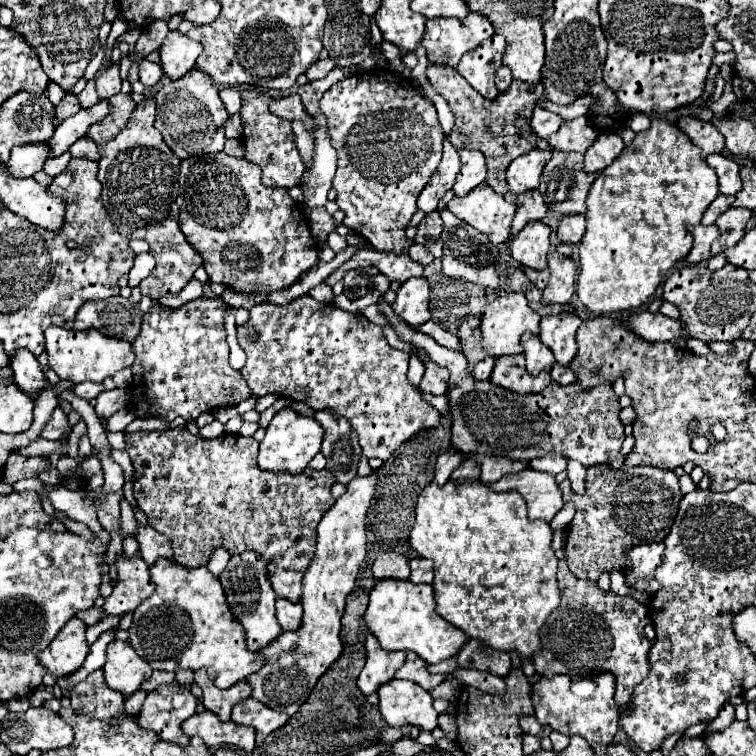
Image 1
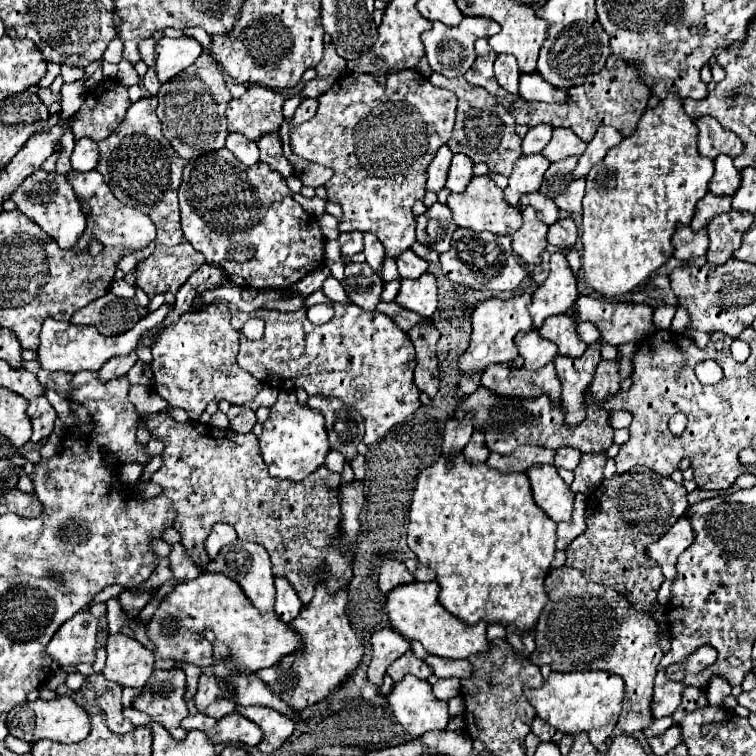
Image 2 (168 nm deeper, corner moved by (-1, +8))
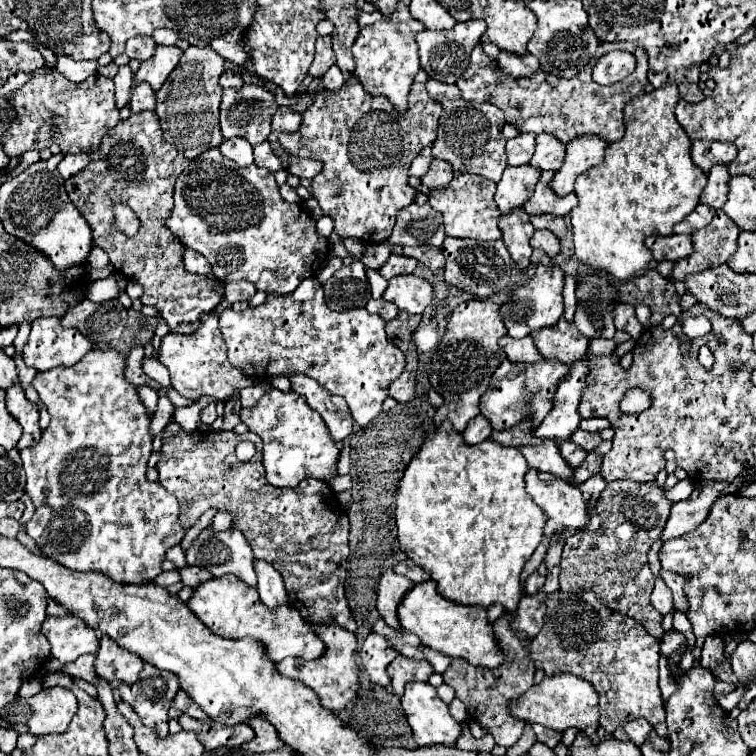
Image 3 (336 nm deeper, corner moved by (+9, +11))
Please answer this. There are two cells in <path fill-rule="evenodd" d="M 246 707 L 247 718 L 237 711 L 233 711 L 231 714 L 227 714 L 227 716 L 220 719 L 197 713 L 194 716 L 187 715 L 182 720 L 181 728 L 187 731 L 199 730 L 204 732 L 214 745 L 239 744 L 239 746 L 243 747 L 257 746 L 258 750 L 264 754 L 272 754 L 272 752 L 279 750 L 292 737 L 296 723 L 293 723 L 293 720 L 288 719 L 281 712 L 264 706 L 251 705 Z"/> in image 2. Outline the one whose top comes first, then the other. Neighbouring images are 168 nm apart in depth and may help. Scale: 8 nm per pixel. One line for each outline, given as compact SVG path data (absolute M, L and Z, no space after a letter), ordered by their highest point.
M246 706L247 719L254 722L263 730L263 738L257 745L259 751L264 754L272 754L282 748L293 735L296 723L287 716L264 706Z
M237 711L220 719L204 716L200 713L194 716L187 715L182 720L181 728L187 731L204 732L214 745L239 744L243 747L254 747L263 738L263 730Z

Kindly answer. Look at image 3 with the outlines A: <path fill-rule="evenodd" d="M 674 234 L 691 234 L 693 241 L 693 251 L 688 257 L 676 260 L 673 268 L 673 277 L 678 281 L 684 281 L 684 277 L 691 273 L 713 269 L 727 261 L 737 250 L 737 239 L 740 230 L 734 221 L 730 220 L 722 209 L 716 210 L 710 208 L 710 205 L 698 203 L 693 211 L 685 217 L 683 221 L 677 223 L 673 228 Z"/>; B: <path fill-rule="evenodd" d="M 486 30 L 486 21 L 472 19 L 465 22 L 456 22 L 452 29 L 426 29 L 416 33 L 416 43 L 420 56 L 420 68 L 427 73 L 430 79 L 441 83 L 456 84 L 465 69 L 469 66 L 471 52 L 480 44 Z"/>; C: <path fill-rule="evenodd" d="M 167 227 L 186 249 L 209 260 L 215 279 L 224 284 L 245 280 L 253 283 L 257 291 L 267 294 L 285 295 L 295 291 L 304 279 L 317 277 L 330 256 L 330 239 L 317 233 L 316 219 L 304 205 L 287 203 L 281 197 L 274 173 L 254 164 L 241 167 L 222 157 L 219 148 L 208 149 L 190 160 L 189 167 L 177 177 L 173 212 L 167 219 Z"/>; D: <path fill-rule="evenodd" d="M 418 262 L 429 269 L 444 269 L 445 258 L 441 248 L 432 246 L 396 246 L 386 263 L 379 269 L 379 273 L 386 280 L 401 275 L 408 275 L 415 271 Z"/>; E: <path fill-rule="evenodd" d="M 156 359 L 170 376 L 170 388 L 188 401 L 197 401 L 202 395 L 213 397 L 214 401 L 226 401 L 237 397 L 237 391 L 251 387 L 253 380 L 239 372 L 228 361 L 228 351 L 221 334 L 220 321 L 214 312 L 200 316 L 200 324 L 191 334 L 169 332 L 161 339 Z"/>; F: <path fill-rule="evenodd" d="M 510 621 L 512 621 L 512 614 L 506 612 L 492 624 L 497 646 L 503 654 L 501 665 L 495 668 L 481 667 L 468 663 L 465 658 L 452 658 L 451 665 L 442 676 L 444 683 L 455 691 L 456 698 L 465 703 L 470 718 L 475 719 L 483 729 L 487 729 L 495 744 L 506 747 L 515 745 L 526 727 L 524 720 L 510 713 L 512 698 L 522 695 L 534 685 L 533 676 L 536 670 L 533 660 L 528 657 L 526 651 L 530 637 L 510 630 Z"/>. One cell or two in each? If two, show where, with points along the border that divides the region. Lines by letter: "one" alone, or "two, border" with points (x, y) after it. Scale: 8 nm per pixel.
A: two, border (716, 210), (712, 219), (705, 226), (697, 228), (691, 234)
B: one
C: one
D: two, border (392, 254), (404, 254), (418, 261)
E: one
F: one

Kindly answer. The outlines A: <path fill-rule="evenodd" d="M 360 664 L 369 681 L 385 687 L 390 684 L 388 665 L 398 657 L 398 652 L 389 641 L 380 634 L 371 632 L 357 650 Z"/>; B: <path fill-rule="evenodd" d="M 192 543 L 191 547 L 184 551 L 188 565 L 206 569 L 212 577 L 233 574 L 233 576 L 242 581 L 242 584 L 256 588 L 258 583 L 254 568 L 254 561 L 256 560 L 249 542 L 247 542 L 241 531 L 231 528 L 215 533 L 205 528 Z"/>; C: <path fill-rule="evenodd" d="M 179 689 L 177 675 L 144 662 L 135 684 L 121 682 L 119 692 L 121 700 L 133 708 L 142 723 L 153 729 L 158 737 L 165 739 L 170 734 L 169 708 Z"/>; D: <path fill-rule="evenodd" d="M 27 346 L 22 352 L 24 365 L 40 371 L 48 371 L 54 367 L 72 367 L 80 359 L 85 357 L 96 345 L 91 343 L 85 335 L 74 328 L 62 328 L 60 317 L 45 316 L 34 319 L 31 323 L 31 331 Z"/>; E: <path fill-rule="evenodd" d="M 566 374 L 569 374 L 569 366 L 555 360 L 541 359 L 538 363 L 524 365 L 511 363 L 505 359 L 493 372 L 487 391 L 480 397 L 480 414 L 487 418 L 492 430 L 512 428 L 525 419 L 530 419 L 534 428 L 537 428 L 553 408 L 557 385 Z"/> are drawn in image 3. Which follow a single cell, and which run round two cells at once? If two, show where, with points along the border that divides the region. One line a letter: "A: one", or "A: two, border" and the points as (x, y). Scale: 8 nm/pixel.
A: one
B: one
C: one
D: one
E: one

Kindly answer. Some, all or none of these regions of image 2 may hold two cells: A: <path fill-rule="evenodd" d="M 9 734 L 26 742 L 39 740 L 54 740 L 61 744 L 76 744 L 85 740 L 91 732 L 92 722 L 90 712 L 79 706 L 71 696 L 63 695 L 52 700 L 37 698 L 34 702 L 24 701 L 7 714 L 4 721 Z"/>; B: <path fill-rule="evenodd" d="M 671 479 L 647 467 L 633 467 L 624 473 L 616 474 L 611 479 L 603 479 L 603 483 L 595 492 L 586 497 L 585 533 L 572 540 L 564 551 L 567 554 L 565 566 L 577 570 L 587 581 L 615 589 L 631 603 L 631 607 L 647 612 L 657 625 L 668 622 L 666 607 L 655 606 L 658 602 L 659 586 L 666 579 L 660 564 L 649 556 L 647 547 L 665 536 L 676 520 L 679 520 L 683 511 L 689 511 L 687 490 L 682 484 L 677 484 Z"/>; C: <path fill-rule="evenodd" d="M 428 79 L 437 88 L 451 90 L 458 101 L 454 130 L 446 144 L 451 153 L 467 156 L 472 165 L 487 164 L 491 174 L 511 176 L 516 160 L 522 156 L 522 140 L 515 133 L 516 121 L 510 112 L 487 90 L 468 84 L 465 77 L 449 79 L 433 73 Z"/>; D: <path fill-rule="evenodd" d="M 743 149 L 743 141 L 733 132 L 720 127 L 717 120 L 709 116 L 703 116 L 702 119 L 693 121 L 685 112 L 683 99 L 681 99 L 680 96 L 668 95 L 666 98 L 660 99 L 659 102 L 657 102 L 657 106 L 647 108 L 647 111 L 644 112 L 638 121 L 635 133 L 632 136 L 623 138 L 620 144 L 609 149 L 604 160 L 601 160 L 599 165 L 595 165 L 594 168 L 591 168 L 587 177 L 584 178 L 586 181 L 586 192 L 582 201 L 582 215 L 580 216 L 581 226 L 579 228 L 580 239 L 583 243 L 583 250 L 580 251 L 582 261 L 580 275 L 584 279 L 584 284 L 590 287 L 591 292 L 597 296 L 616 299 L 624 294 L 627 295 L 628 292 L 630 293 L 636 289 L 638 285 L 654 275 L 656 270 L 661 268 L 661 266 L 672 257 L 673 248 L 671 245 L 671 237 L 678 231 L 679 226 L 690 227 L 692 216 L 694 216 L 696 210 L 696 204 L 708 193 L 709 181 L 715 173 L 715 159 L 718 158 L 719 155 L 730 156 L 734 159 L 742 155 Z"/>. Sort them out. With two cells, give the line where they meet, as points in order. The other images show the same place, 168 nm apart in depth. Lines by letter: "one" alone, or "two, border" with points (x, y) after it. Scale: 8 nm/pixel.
A: one
B: one
C: one
D: two, border (695, 121), (694, 124), (697, 128), (697, 150), (713, 161)

